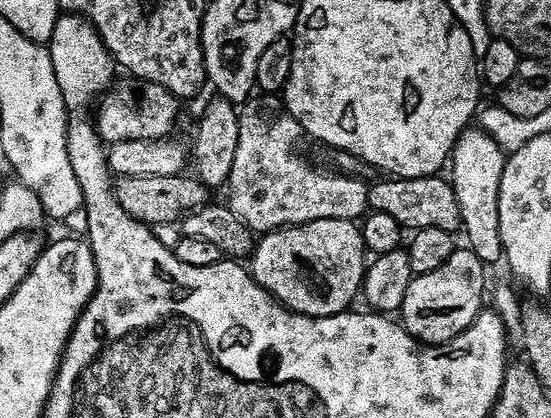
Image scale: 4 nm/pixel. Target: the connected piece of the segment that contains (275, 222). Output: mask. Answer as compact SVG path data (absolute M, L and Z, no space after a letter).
M262 94L247 98L241 103L238 123L240 140L236 140L236 157L232 159L228 207L250 231L280 230L283 226L299 226L312 220L358 220L367 213L368 186L363 179L333 168L325 170L322 166L313 166L304 155L298 154L304 131L302 125L286 111L281 97Z

